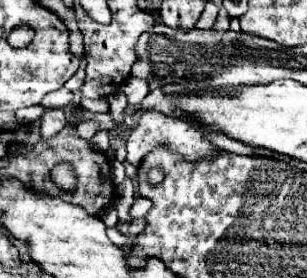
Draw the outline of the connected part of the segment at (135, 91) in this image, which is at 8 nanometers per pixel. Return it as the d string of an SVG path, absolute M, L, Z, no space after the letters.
M129 76L129 78L121 84L121 90L125 92L127 104L129 104L129 106L141 104L143 98L149 94L147 82L145 82L145 80L139 80L139 78L133 78L133 76Z

